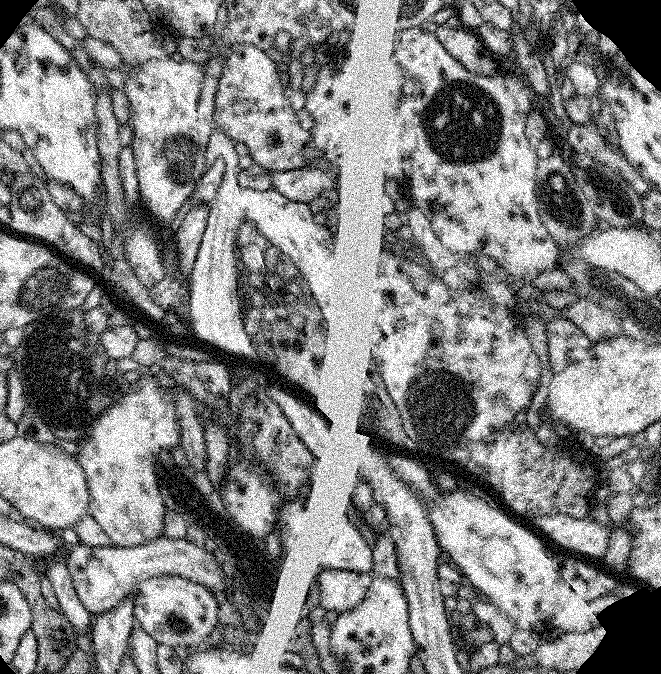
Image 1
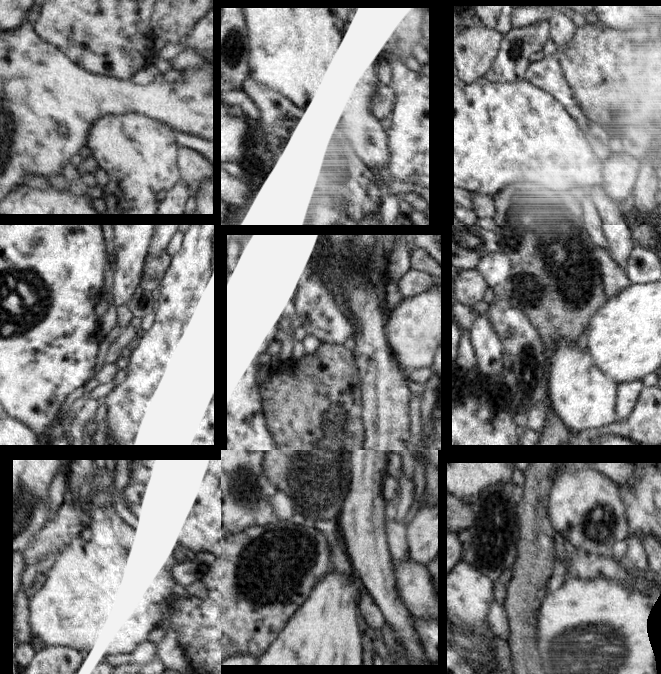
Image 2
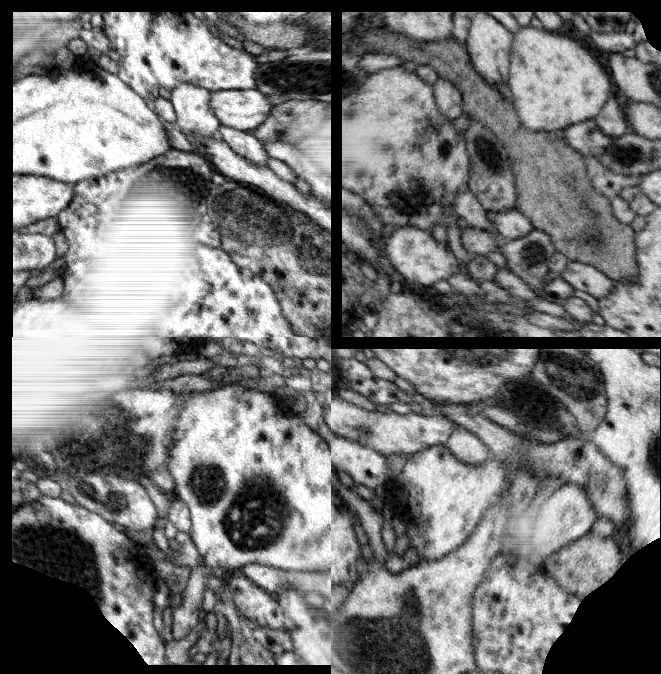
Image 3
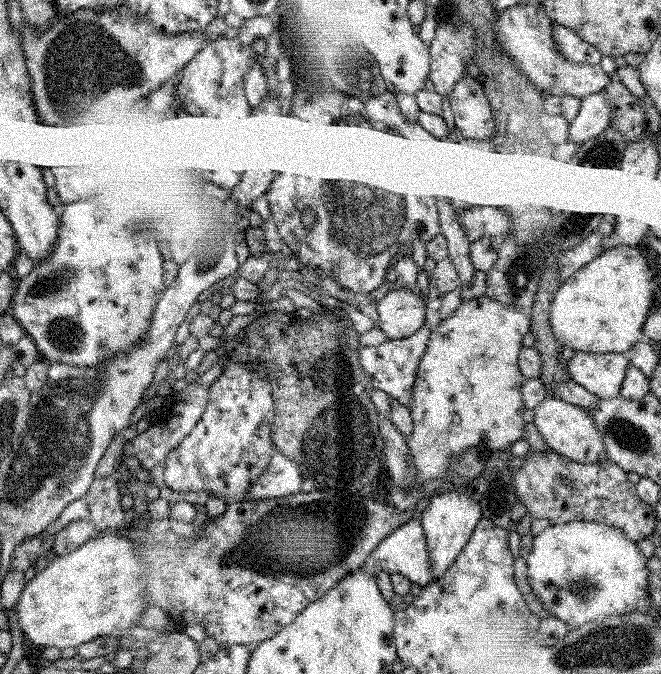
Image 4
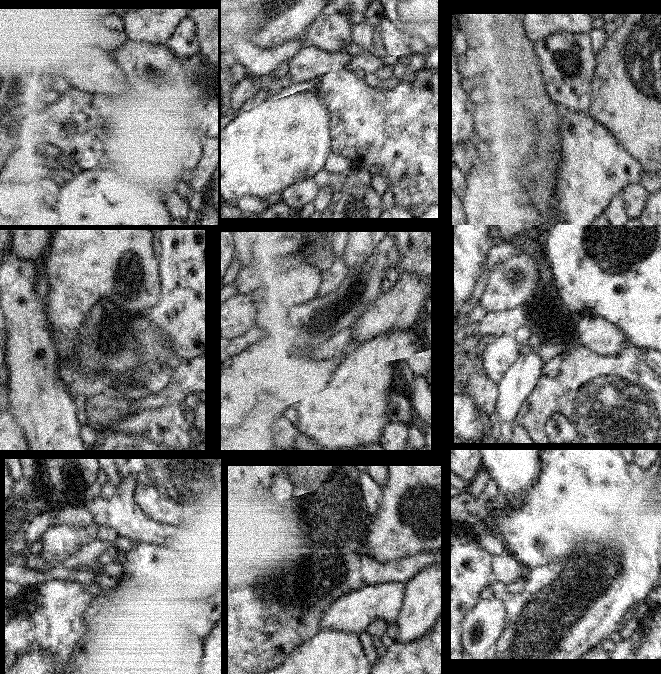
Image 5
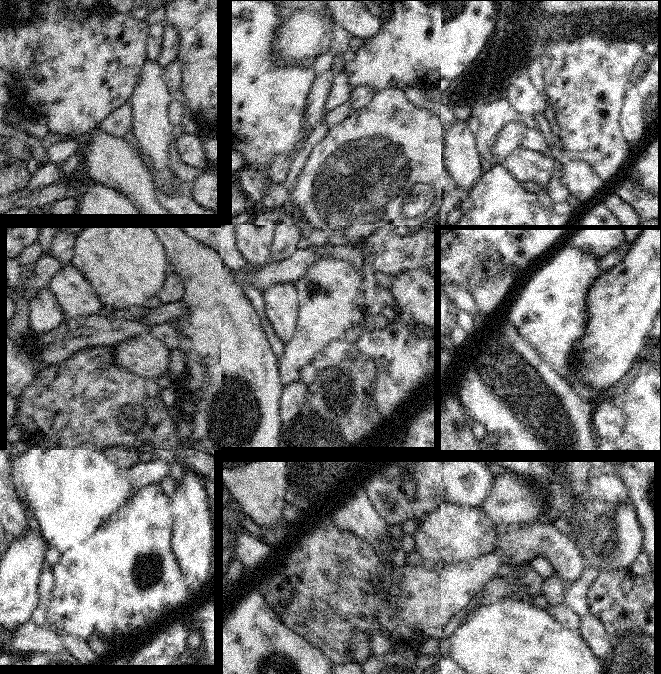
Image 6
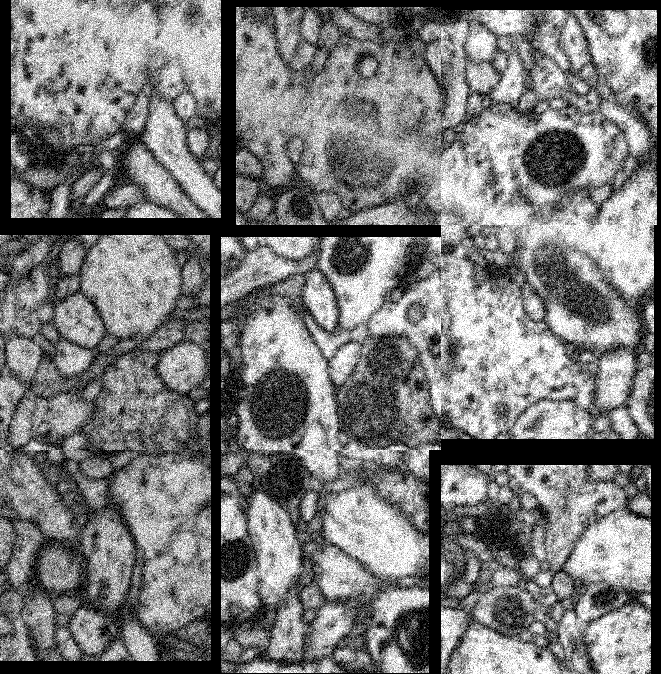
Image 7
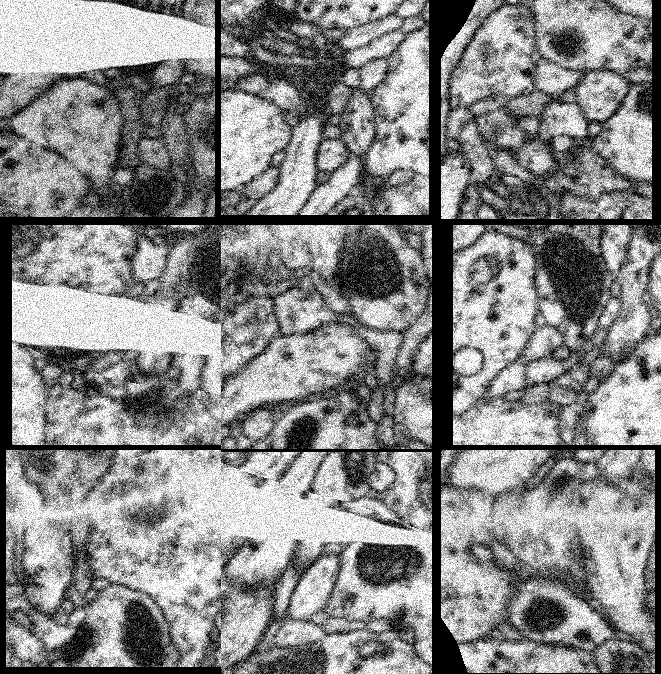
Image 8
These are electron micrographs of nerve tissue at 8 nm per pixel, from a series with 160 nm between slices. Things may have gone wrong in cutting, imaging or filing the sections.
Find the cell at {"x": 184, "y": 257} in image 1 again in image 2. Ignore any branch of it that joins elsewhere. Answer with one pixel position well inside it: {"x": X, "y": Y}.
{"x": 233, "y": 193}

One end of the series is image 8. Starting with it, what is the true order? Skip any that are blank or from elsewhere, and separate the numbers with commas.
8, 7, 6, 5, 4, 3, 2, 1

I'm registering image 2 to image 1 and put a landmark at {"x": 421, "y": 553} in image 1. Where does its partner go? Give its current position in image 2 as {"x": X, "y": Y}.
{"x": 382, "y": 577}

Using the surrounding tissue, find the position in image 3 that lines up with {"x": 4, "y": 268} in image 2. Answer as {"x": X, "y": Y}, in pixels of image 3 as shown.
{"x": 288, "y": 539}

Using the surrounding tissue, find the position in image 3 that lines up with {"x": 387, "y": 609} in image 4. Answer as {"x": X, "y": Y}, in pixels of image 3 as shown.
{"x": 142, "y": 115}

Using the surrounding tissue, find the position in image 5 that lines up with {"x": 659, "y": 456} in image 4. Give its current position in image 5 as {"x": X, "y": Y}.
{"x": 210, "y": 104}

